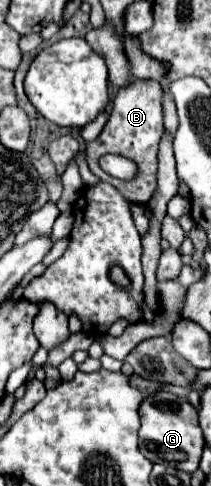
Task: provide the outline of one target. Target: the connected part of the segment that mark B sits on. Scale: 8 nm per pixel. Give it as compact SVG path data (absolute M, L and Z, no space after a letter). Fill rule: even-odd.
M136 80L118 90L112 110L108 116L108 122L100 136L94 142L86 144L86 156L88 156L88 166L94 176L98 176L102 182L112 184L124 198L128 198L134 204L144 206L150 196L156 190L156 154L158 154L158 142L162 138L164 130L164 116L162 116L162 86L154 80ZM102 154L118 154L128 160L132 160L138 166L138 172L132 180L114 180L114 176L106 174L98 166L98 158Z

